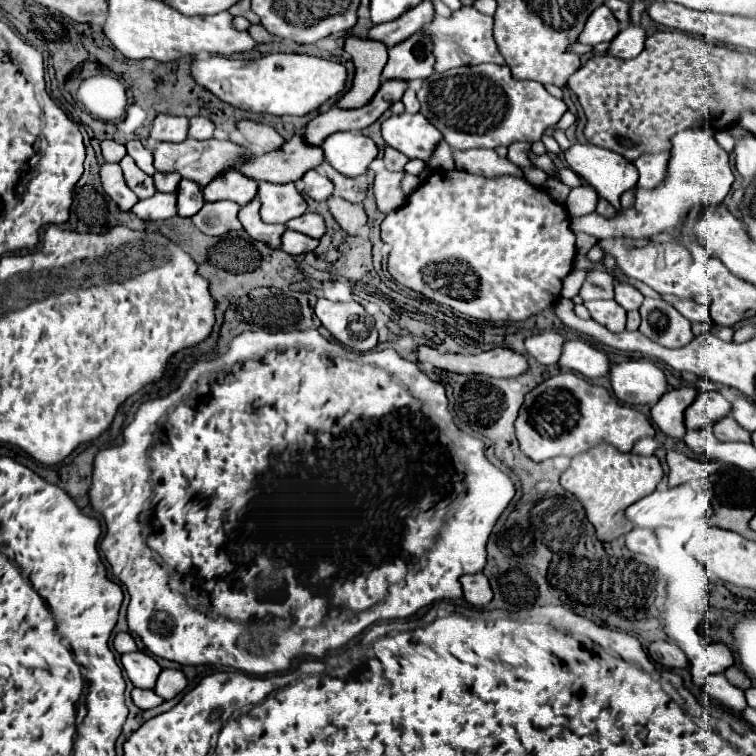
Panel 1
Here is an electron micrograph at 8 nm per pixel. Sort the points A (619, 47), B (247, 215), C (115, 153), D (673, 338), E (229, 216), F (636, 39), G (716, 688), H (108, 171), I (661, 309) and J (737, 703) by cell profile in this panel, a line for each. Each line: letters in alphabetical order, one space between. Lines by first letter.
A F
B
C
D I
E
G J
H

